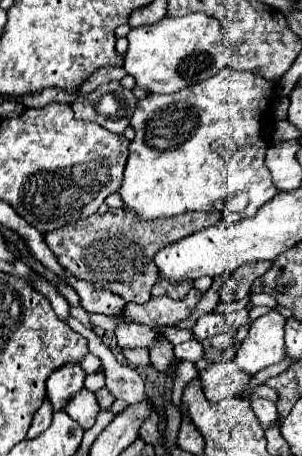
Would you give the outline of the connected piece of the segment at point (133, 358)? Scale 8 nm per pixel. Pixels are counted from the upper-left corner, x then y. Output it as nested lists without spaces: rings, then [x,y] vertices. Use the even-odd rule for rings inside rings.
[[[121,349],[127,361],[134,367],[149,364],[149,351],[147,349]]]

